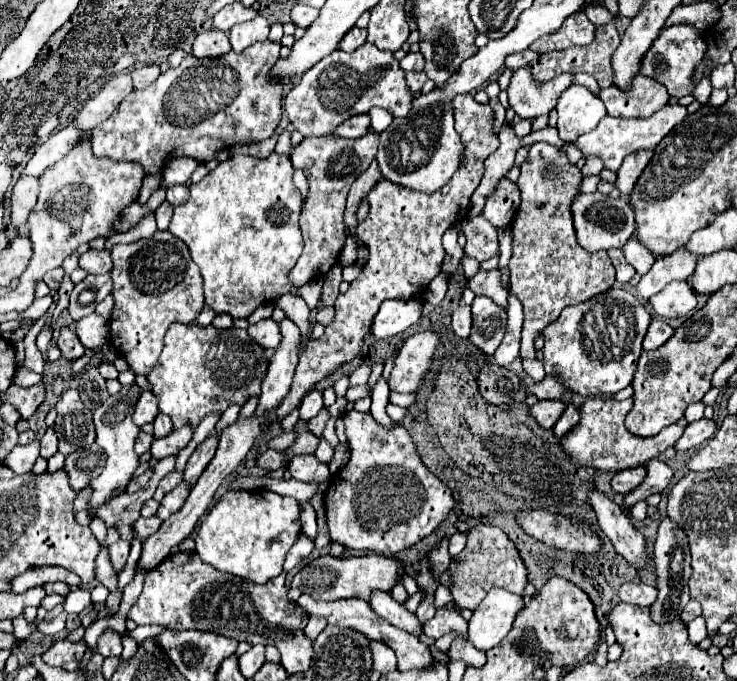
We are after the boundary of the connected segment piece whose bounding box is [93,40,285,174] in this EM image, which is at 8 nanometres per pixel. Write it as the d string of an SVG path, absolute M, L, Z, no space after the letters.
M265 40L257 42L241 54L229 52L221 58L197 60L187 56L181 66L163 72L151 86L133 90L119 108L93 130L93 152L95 156L109 156L113 160L137 160L143 164L145 174L159 172L171 158L191 156L197 160L211 160L217 150L227 150L243 140L265 140L269 138L282 118L282 93L285 84L267 76L269 68L279 60L281 44Z

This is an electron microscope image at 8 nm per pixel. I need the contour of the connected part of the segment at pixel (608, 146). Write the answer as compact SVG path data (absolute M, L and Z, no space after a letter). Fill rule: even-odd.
M673 104L669 108L663 108L661 112L657 112L657 116L653 118L611 118L611 116L605 116L605 120L601 120L601 124L589 132L589 134L583 134L579 136L573 146L585 156L595 156L595 158L601 158L605 168L611 170L611 172L617 172L623 158L629 156L629 154L635 154L639 150L653 150L677 124L681 124L681 120L687 118L687 108L681 106L681 104Z

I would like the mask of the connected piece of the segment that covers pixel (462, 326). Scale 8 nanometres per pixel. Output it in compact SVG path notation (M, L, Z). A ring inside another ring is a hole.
M459 306L455 312L453 312L453 332L459 336L459 338L467 338L469 332L471 332L471 306Z

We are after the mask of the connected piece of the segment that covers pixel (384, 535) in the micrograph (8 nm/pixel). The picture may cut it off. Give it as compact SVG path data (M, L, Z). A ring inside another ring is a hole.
M349 410L343 416L343 424L351 458L333 476L325 492L325 512L331 542L339 542L351 550L371 550L385 556L395 556L397 552L411 548L421 538L429 536L445 520L453 508L451 490L427 470L427 466L421 462L421 456L417 454L411 434L403 426L383 426L371 416L371 412L363 414L357 410Z

